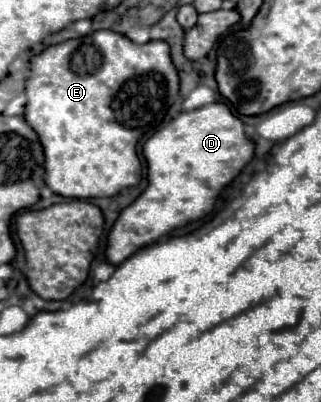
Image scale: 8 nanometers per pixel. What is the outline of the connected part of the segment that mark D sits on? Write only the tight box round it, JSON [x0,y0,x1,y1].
[107,103,255,265]

